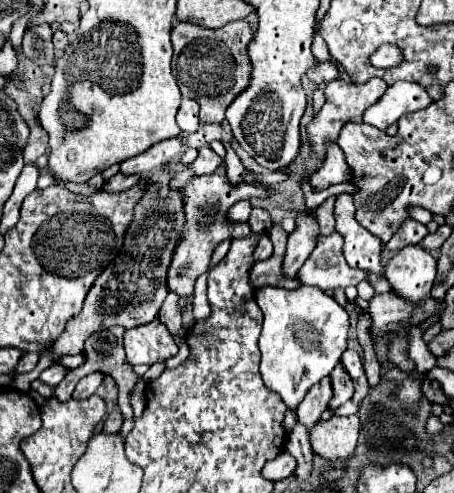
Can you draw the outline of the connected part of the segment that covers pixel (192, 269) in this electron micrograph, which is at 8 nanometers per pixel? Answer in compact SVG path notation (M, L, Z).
M220 166L214 174L210 176L196 176L186 188L184 188L184 212L186 212L186 230L184 230L184 238L180 240L180 244L174 250L174 258L168 270L168 288L172 292L178 292L180 296L190 296L196 278L208 270L210 264L210 256L214 252L214 248L226 240L226 238L246 238L250 236L250 226L248 224L228 224L226 216L232 204L236 204L238 200L250 200L252 196L260 196L266 198L270 192L266 192L264 188L258 186L250 186L250 184L238 184L232 186L226 178L226 166Z

